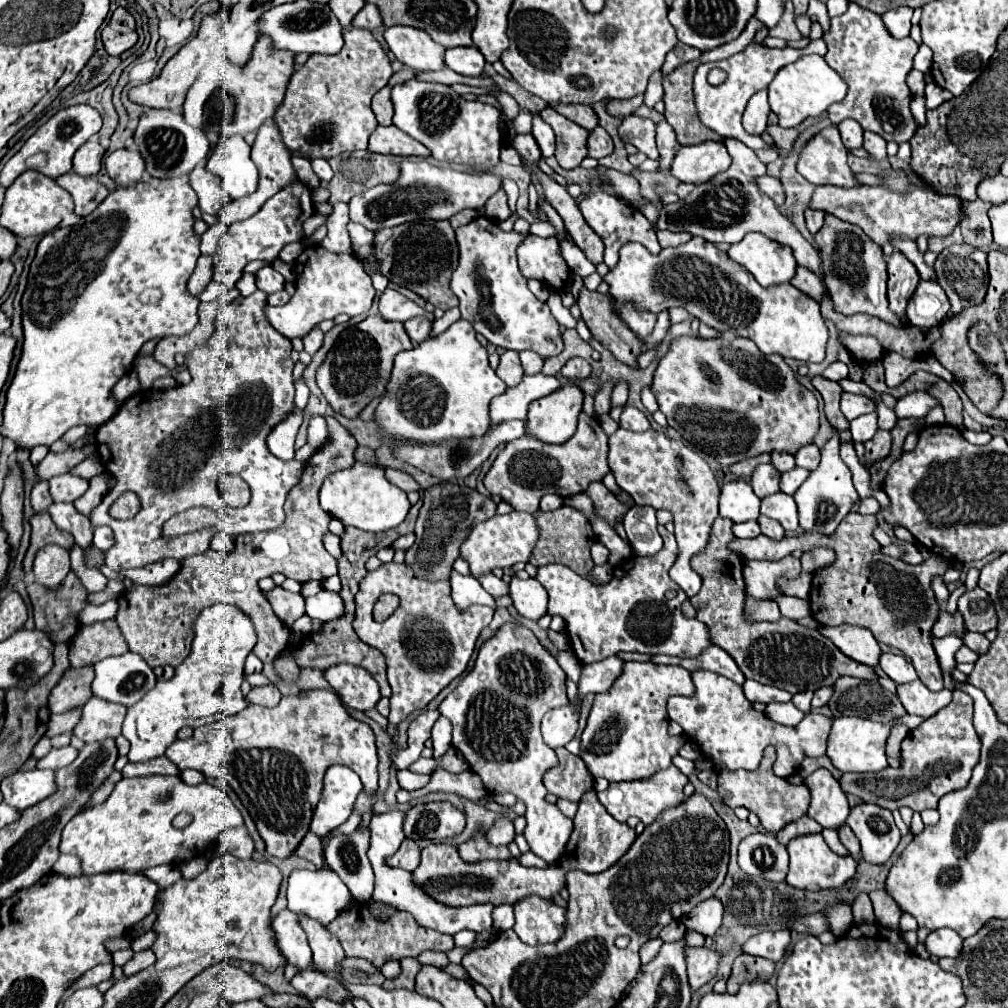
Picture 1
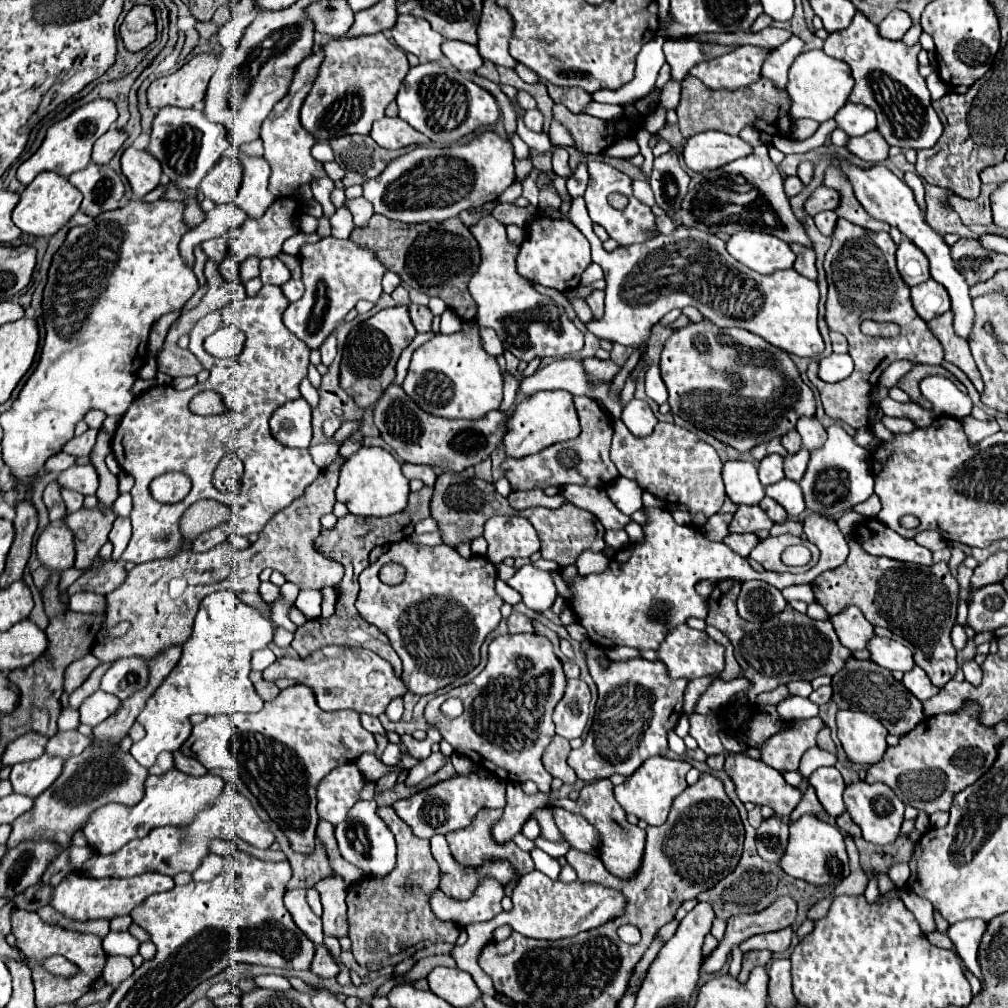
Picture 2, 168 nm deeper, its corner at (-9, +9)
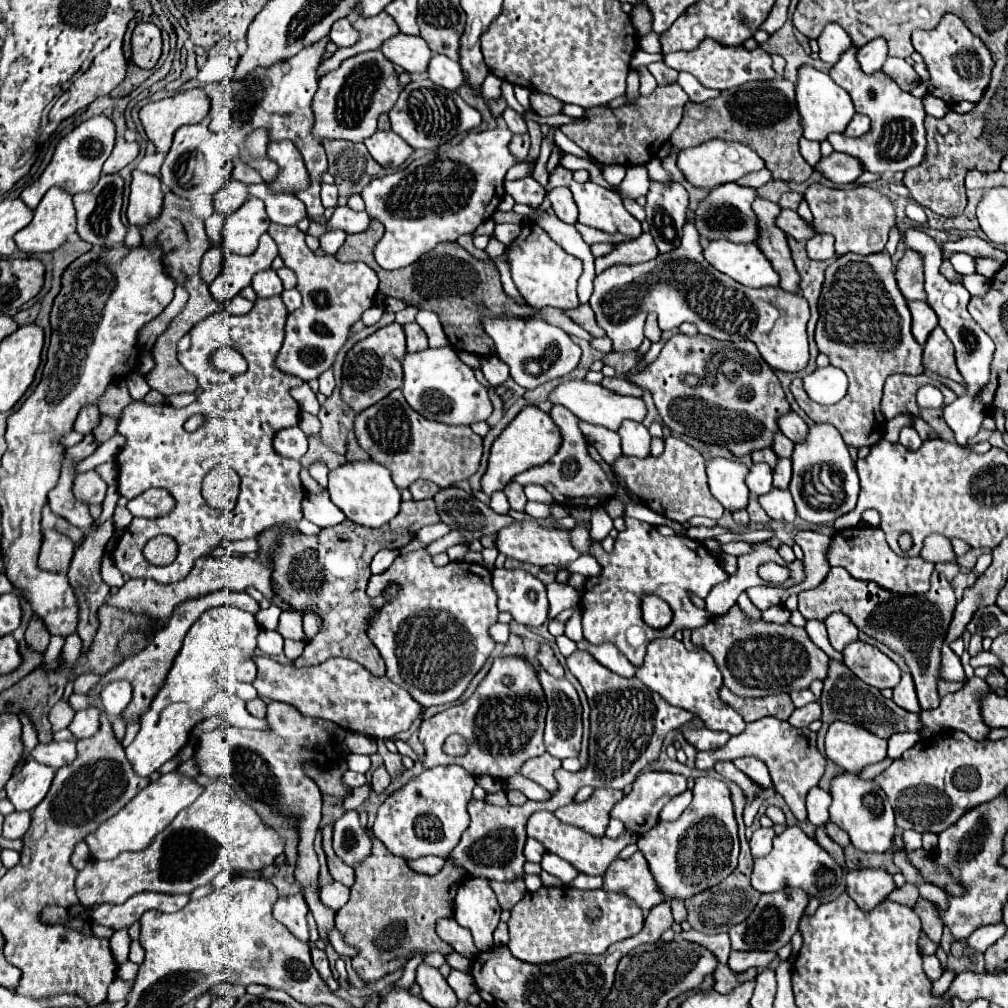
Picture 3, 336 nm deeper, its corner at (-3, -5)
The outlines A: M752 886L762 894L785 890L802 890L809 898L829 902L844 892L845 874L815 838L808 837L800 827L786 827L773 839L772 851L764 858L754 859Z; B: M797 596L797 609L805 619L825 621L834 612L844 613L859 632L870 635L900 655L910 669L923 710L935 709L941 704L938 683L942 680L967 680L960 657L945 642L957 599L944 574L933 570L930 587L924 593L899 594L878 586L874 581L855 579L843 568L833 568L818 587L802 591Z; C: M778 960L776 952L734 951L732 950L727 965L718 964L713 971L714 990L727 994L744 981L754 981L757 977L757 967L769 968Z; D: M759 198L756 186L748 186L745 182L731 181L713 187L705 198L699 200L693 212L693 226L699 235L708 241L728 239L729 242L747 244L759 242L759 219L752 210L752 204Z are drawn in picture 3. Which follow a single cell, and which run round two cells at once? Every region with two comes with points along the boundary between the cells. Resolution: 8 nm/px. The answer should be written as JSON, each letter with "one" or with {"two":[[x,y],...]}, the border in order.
{"A":"one","B":{"two":[[945,642],[940,648],[940,677],[942,679]]},"C":{"two":[[727,966],[736,972],[742,972],[751,967],[755,968]]},"D":"one"}

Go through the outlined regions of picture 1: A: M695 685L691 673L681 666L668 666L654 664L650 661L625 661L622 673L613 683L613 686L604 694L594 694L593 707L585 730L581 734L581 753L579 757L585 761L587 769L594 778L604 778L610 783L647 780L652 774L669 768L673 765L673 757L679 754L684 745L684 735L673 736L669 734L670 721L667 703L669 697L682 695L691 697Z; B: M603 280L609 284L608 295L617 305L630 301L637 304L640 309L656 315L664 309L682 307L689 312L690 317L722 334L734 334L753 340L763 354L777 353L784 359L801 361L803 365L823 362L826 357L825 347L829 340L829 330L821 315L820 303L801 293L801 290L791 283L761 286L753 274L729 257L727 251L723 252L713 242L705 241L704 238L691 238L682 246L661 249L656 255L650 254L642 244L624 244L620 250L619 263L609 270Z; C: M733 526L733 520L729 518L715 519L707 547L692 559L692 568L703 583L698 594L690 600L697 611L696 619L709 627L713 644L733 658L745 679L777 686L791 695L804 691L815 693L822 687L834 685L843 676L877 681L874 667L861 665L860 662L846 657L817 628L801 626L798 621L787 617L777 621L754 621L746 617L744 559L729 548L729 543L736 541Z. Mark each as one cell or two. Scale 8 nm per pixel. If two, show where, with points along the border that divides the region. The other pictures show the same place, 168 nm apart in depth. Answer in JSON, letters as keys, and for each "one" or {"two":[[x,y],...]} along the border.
{"A":"one","B":"one","C":"one"}

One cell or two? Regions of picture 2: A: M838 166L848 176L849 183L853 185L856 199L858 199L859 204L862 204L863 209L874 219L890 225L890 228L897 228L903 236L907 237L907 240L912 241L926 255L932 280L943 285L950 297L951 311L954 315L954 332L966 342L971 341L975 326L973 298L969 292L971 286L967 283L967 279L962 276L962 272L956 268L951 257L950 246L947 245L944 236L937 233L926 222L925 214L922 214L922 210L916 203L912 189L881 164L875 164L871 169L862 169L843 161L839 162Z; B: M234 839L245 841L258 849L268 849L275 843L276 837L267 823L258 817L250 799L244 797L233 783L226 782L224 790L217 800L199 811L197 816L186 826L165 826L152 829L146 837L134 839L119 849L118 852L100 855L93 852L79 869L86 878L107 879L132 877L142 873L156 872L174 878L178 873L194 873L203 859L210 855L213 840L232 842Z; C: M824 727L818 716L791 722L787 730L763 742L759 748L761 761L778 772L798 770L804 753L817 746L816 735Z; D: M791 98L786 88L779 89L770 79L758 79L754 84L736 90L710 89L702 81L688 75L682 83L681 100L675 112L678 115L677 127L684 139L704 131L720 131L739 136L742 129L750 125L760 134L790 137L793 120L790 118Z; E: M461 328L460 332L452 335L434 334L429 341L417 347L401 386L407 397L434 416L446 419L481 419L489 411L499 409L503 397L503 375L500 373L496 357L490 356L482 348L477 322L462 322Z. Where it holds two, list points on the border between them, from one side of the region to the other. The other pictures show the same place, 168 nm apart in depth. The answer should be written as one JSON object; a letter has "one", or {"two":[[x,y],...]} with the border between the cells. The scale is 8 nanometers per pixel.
{"A":"one","B":"one","C":"one","D":"one","E":"one"}

